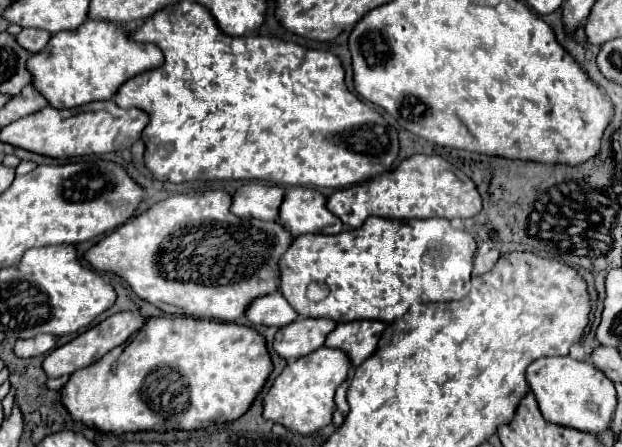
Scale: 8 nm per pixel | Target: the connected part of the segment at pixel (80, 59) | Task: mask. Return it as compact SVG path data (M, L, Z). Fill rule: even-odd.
M89 19L73 31L51 35L45 51L27 59L31 85L53 109L73 109L93 101L113 99L125 79L159 65L163 65L163 53L155 45L135 43L117 25Z

